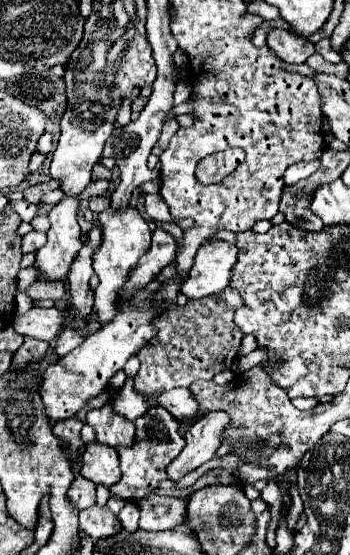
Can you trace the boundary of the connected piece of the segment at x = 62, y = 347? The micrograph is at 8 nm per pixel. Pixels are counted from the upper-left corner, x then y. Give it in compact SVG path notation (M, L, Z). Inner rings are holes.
M69 324L67 330L59 334L59 340L57 340L57 344L55 344L53 350L55 350L57 356L63 356L63 354L67 354L69 350L77 348L81 342L83 342L83 336L77 334L77 332L73 332L73 330L71 330L71 324Z

